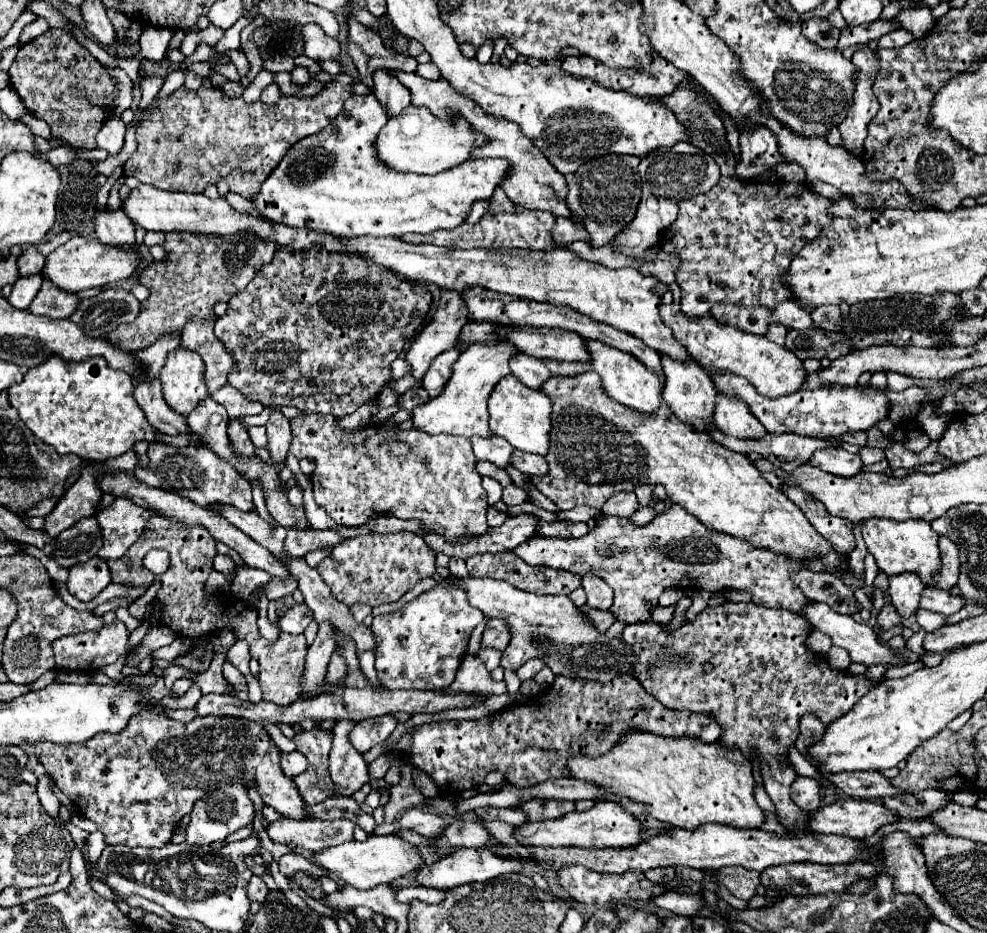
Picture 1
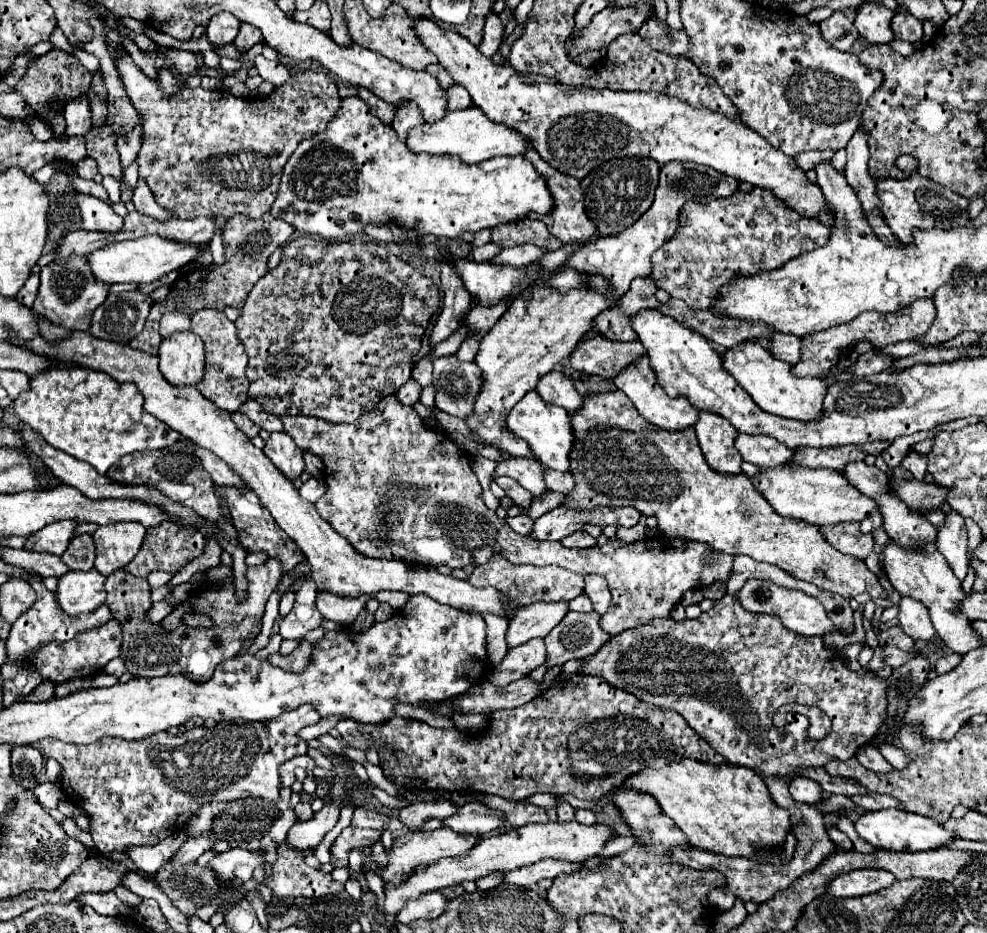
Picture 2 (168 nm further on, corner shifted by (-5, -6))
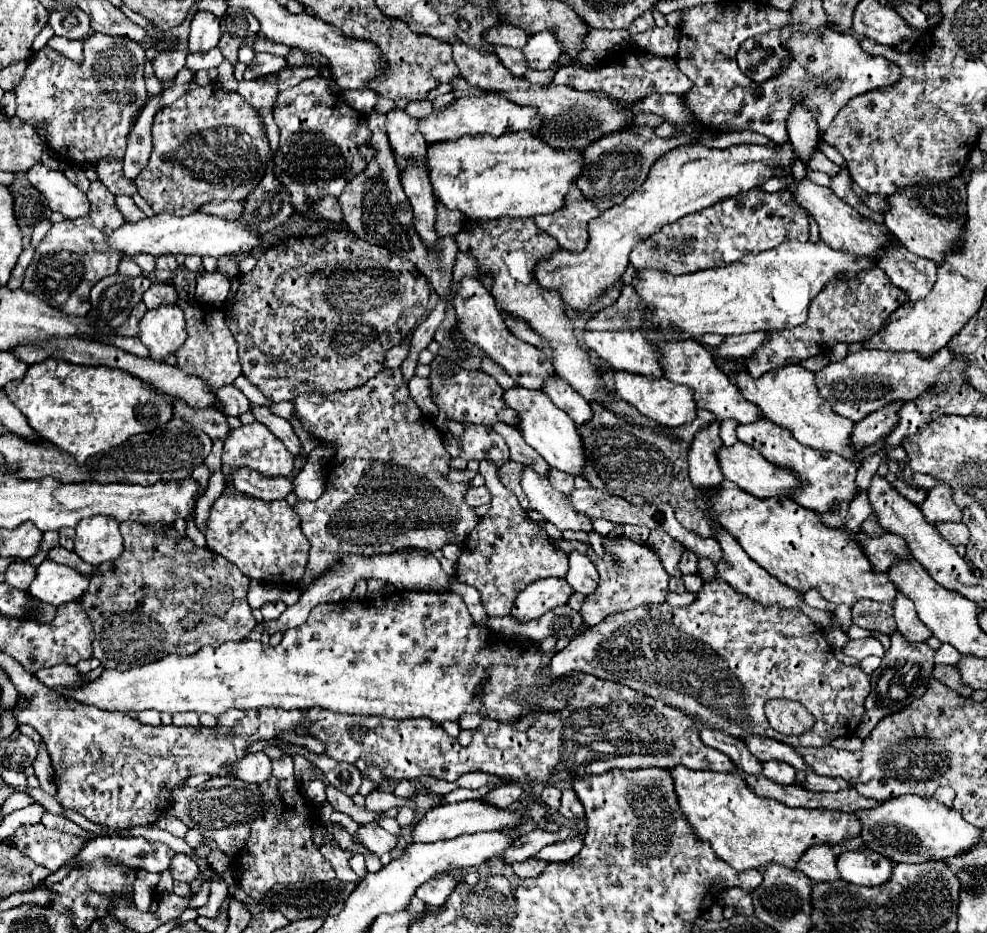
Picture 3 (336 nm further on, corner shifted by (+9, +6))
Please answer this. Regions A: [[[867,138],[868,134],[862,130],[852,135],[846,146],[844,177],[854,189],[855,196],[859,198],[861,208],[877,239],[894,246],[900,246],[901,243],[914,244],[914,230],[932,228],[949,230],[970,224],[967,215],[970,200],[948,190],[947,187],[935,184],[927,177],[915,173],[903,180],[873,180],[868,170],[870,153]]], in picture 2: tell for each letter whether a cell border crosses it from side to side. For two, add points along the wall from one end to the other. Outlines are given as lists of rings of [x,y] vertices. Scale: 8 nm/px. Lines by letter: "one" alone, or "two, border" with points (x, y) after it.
A: two, border (876, 180), (875, 193), (879, 199), (879, 212), (900, 243)

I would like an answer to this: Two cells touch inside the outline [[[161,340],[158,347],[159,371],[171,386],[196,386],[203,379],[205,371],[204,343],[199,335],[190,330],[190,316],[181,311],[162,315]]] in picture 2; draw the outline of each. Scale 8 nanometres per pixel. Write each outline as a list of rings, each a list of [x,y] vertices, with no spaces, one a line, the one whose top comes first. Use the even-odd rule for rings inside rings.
[[[171,311],[162,315],[161,322],[161,337],[168,337],[169,335],[190,330],[190,316],[181,311]]]
[[[179,331],[161,337],[159,371],[171,386],[196,386],[205,371],[204,343],[193,331]]]

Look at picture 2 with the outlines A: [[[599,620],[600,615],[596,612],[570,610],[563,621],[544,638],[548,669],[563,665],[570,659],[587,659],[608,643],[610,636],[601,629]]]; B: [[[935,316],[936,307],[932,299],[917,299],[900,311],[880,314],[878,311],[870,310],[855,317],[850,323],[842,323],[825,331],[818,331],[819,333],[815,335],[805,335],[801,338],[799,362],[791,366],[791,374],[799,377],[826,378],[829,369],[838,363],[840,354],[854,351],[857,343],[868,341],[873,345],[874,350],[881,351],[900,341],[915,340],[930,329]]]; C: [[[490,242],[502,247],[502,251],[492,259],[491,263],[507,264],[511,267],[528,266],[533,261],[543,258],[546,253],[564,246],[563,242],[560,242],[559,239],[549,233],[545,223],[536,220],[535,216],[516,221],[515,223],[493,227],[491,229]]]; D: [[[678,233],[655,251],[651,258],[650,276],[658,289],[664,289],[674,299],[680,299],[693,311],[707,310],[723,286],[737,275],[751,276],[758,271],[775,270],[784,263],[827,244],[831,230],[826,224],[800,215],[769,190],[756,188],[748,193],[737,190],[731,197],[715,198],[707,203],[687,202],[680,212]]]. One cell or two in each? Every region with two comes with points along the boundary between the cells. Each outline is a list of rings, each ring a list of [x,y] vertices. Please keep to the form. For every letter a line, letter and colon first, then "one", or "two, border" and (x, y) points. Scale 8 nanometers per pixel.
A: one
B: one
C: two, border (502, 249), (531, 243), (547, 252)
D: one

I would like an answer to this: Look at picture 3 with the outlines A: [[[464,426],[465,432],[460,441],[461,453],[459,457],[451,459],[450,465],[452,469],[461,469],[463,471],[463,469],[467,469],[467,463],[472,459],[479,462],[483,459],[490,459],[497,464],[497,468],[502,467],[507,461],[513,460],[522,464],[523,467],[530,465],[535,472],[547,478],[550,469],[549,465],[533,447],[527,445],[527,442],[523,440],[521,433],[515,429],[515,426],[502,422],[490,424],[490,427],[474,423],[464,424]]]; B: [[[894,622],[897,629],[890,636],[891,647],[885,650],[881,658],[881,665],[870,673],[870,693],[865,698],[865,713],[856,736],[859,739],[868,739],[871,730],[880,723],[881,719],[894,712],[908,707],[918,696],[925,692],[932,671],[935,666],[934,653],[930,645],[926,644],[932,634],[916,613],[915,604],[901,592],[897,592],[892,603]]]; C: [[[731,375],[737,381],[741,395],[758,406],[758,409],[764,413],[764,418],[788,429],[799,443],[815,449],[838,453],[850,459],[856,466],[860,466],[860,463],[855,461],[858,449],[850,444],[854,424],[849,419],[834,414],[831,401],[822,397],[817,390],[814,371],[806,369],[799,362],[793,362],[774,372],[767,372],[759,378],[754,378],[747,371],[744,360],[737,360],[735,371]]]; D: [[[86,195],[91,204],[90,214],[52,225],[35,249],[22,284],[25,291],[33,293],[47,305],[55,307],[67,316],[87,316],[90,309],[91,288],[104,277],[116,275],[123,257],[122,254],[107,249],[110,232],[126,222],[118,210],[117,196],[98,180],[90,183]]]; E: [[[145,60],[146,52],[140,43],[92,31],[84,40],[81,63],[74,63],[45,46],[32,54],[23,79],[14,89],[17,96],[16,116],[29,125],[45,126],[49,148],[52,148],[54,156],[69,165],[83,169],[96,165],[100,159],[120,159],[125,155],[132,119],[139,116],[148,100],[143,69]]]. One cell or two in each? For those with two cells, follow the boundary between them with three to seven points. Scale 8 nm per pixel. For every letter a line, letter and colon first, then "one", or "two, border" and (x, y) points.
A: two, border (489, 429), (494, 430), (504, 441), (508, 448), (510, 459)
B: two, border (896, 630), (909, 640), (925, 642)
C: one
D: one
E: one

